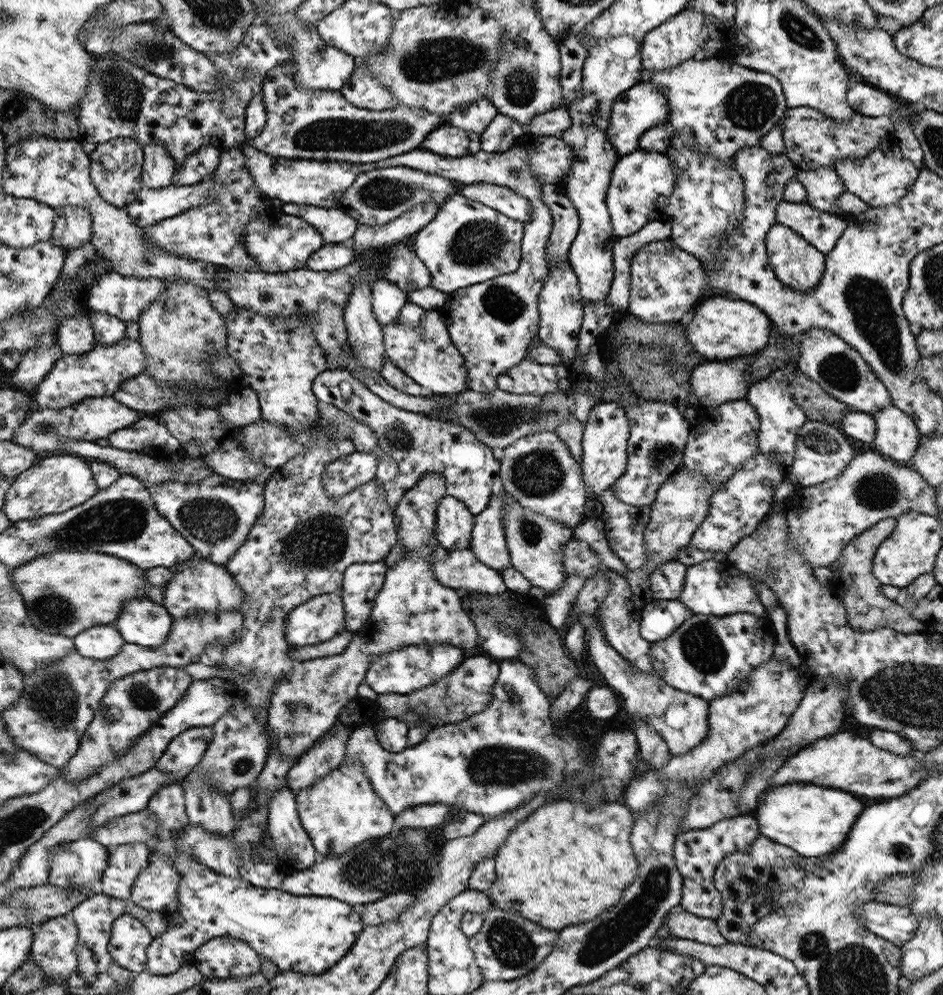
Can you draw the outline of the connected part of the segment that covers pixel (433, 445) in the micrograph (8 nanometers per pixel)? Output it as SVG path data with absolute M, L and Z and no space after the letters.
M327 368L325 372L322 372L321 375L319 375L317 379L313 381L313 393L314 396L317 396L318 400L326 402L328 404L333 404L334 406L336 406L336 408L342 410L342 412L346 412L346 414L353 416L358 422L366 424L366 426L368 426L370 430L373 430L375 432L375 436L377 437L377 446L379 447L379 449L383 450L384 452L387 452L387 454L389 454L392 458L395 459L399 470L399 475L396 475L395 479L389 480L385 483L383 483L382 481L377 482L377 484L379 484L379 488L383 488L383 498L385 498L385 503L391 508L391 510L394 510L394 515L398 503L405 495L405 491L407 491L409 488L416 486L418 480L420 480L422 476L428 473L442 474L442 476L444 476L445 478L445 489L447 490L447 494L454 496L458 500L461 500L466 505L466 508L468 508L468 510L475 516L480 515L481 512L484 511L485 508L489 505L488 501L490 500L491 494L498 487L498 472L501 464L499 460L496 460L494 458L493 449L489 446L486 446L485 444L482 444L482 441L478 440L476 436L474 436L474 433L470 432L470 430L468 430L467 428L460 426L458 423L440 420L440 418L427 417L426 415L421 415L420 413L408 412L407 410L396 408L395 406L392 406L389 402L382 400L381 396L378 396L376 393L370 392L370 389L366 385L362 384L362 382L356 377L354 377L353 374L349 372L349 370L346 370L346 368L337 368L336 370L329 370L329 368Z

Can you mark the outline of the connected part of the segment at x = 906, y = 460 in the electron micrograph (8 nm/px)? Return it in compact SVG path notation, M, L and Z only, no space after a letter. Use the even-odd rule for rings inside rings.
M891 404L874 413L874 420L873 450L897 464L909 464L919 446L919 432L911 416Z

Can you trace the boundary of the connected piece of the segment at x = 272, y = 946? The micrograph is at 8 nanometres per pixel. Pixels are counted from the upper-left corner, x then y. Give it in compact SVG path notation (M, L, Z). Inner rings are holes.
M173 783L162 787L148 802L146 808L149 815L157 820L158 826L151 842L154 853L162 853L168 863L181 873L181 882L177 888L178 908L182 922L169 925L160 936L153 937L150 946L146 949L146 971L166 979L169 974L176 972L188 960L192 960L193 952L209 940L220 936L232 936L238 940L245 940L261 958L273 962L279 970L291 970L302 974L323 974L331 970L335 964L344 959L346 954L357 942L358 936L365 928L358 908L346 904L346 901L336 900L334 897L298 896L284 892L282 889L260 888L247 882L245 879L223 875L215 870L200 864L196 856L184 856L179 849L179 836L189 822L189 815L185 808L185 790L182 784Z

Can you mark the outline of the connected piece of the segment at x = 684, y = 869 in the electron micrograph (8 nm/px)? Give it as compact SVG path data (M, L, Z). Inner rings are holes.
M739 814L708 828L692 828L678 833L673 844L674 861L682 875L682 900L678 906L696 916L717 919L725 905L715 883L718 864L729 855L746 853L758 836L759 824L753 814Z

